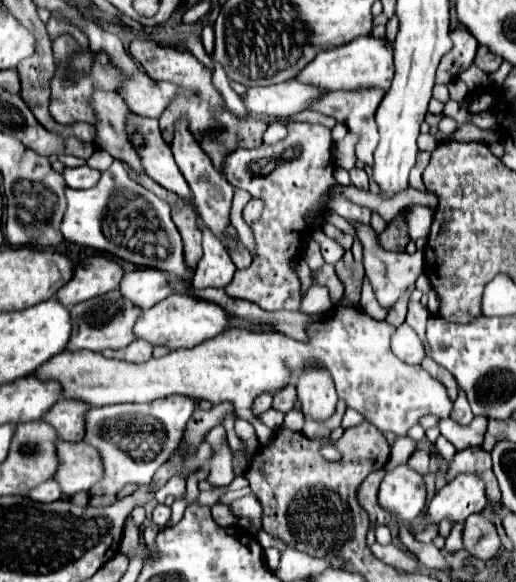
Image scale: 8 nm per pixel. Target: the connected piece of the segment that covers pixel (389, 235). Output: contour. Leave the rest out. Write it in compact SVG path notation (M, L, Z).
M400 216L394 222L388 224L388 228L386 228L384 234L380 234L380 242L382 242L384 250L400 250L400 252L404 252L408 236L400 234L398 226L400 226Z

